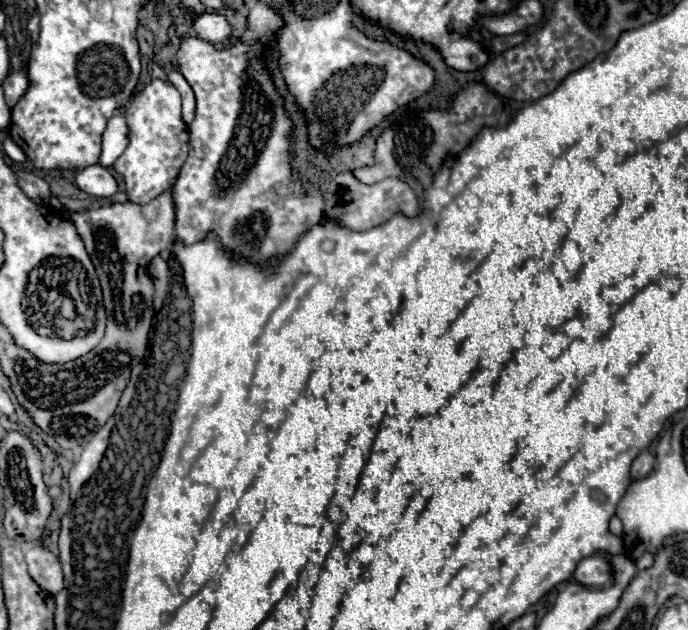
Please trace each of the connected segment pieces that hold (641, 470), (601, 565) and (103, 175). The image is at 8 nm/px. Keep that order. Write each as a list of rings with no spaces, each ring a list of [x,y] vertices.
[[[642,451],[632,463],[632,477],[642,479],[652,471],[652,467],[654,467],[654,457],[648,451]]]
[[[590,555],[578,563],[574,579],[586,587],[602,587],[612,579],[612,565],[600,555]]]
[[[90,165],[88,169],[82,169],[76,173],[76,185],[96,197],[112,197],[118,193],[118,181],[114,175],[102,167],[102,165]]]

